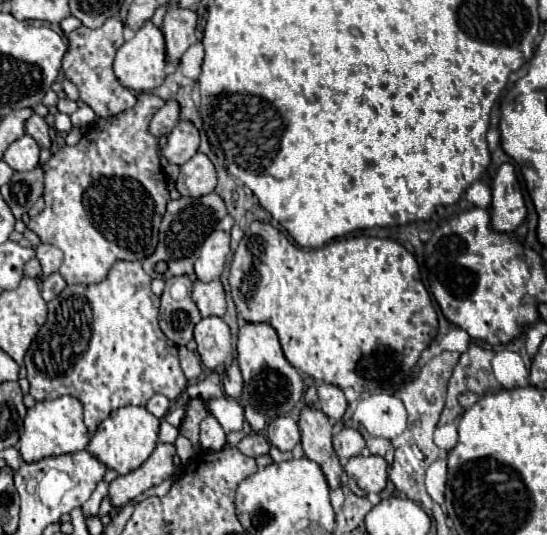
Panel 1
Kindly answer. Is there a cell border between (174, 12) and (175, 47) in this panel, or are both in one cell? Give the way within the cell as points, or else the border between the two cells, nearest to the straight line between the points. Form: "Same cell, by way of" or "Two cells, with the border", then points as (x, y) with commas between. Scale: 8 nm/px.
Same cell, by way of (169, 30)

